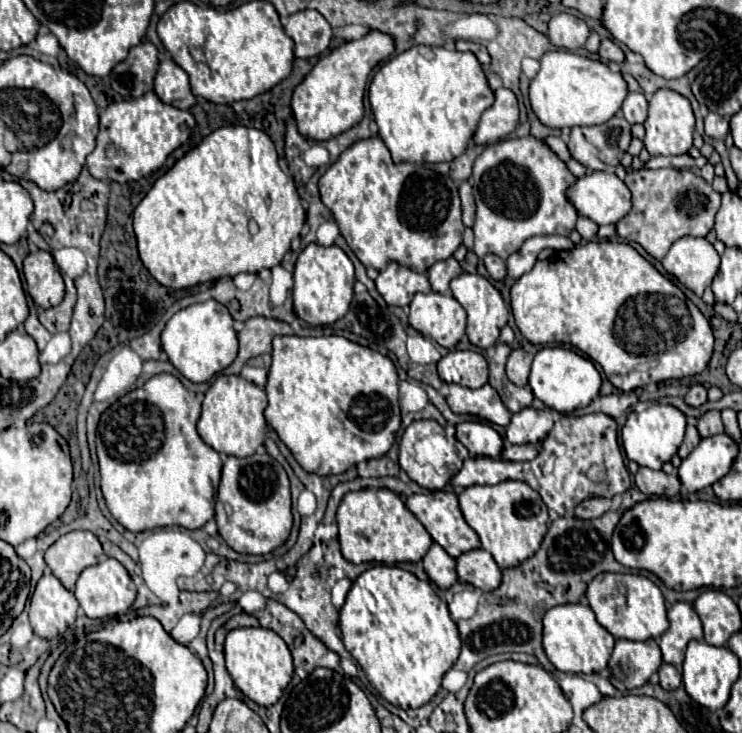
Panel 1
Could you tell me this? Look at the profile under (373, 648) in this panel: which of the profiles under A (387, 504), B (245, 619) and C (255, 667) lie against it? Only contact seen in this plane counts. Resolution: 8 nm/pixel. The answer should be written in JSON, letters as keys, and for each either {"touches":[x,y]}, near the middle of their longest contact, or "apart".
{"A":{"touches":[388,564]},"B":"apart","C":"apart"}

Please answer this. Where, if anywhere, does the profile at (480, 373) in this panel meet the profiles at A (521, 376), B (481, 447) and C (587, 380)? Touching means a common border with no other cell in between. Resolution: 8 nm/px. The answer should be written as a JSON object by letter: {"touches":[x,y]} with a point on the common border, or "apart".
{"A":"apart","B":"apart","C":"apart"}

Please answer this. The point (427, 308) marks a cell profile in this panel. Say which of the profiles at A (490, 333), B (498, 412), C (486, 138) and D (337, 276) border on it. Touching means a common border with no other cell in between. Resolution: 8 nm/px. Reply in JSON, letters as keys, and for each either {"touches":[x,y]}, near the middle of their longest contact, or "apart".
{"A":{"touches":[463,308]},"B":"apart","C":"apart","D":"apart"}

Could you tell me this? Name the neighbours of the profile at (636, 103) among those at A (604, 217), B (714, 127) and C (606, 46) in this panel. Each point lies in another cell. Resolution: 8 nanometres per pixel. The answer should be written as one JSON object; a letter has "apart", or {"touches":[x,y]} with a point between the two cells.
{"A":"apart","B":"apart","C":"apart"}

